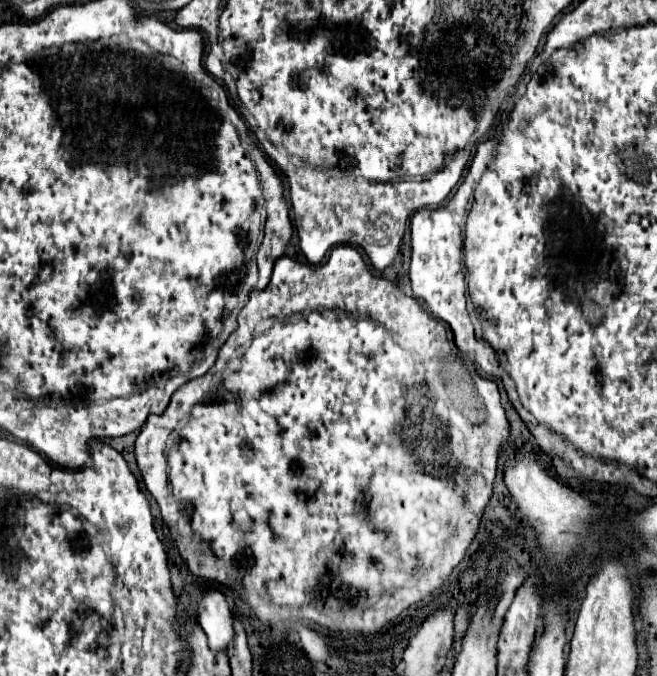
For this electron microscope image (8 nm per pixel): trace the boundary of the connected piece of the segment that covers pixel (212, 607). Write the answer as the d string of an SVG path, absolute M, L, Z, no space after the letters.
M216 589L202 591L198 601L198 625L208 635L208 645L214 651L222 651L234 637L232 609L228 607L224 595Z

